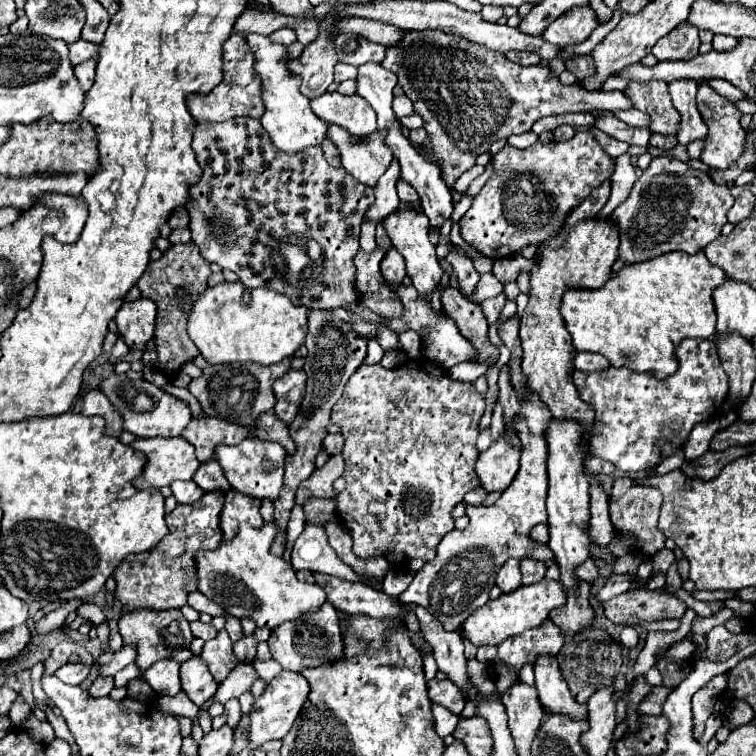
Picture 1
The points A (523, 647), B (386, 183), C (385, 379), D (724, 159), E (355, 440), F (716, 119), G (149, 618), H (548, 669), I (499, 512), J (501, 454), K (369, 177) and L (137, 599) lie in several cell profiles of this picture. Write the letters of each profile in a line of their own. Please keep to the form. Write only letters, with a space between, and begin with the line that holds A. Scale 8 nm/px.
A
B
C E
D F
G
H
I
J
K
L

